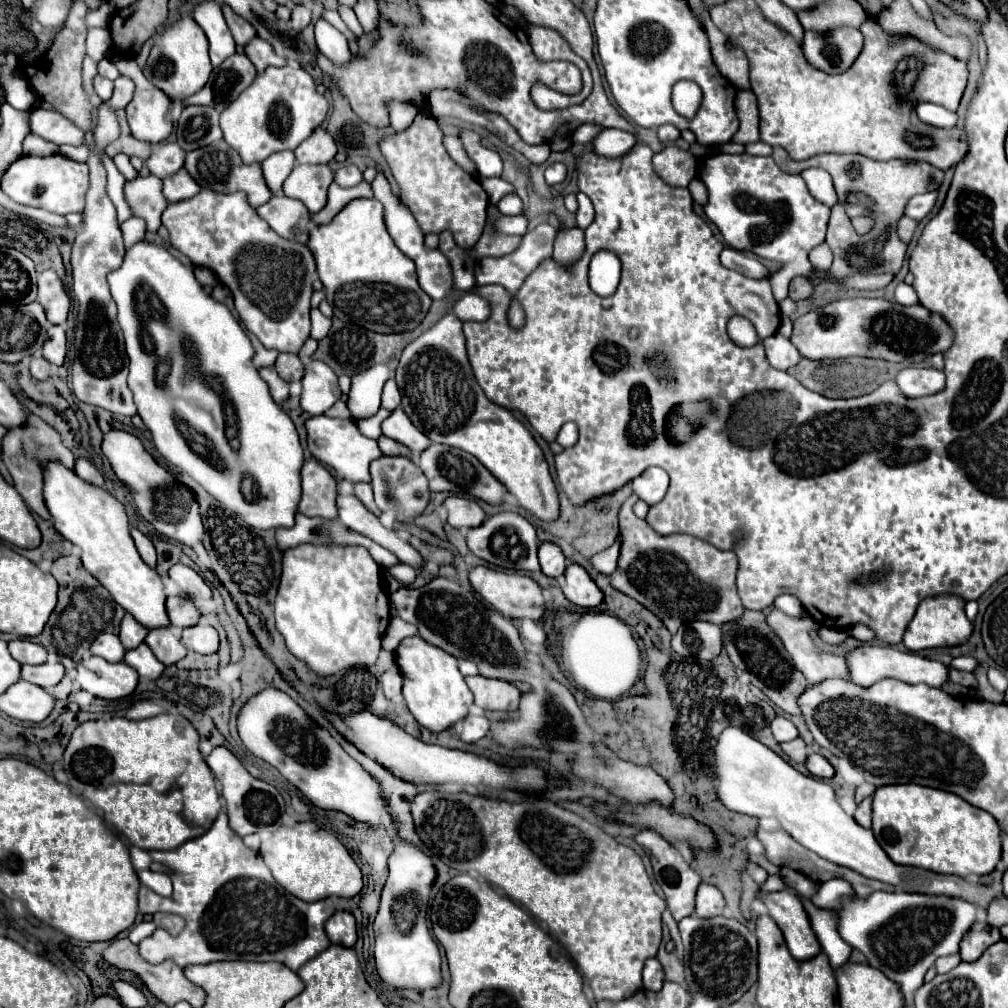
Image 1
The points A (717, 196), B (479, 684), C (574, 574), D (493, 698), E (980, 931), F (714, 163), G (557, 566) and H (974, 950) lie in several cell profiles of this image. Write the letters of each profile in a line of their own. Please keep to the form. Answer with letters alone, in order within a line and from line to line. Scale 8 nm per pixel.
A F
B D
C
E H
G

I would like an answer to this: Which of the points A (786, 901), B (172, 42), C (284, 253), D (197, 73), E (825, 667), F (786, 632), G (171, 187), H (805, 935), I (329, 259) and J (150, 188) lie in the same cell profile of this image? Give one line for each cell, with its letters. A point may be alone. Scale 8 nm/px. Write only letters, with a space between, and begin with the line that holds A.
A H
B D
C
E F
G
I
J

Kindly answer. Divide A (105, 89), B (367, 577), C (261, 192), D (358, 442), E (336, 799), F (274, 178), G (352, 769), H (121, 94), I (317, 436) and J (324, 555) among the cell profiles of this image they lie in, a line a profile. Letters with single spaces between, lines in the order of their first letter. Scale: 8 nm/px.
A
B J
C
D I
E G
F
H

